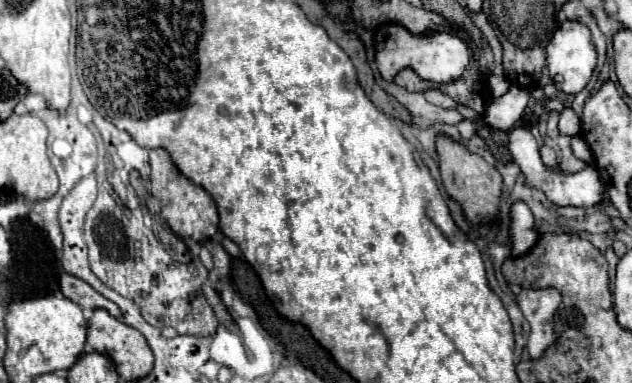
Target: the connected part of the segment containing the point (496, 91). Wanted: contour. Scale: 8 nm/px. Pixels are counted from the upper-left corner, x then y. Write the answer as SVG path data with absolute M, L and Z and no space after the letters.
M490 75L488 77L488 91L492 97L502 97L506 91L508 91L508 81L504 77L498 77L498 75Z

